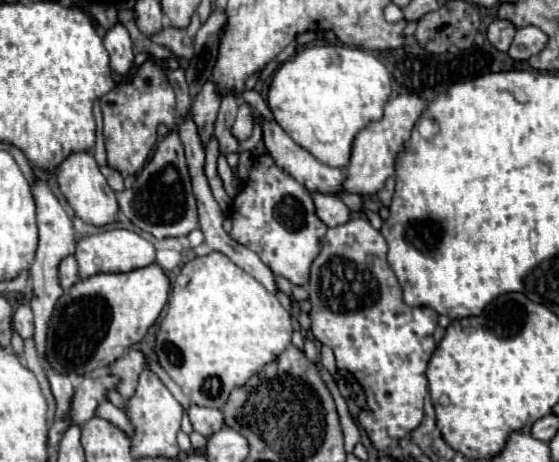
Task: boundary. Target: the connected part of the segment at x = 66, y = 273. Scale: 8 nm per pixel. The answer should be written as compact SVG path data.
M73 255L65 257L61 263L59 263L59 281L61 281L61 287L67 291L75 281L77 281L77 261Z

